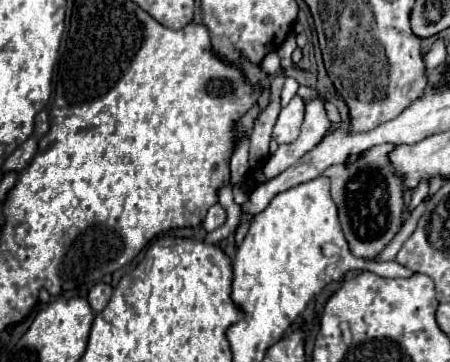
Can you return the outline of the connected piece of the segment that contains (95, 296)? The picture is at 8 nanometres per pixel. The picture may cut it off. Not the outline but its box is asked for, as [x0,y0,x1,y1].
[87,283,113,313]

